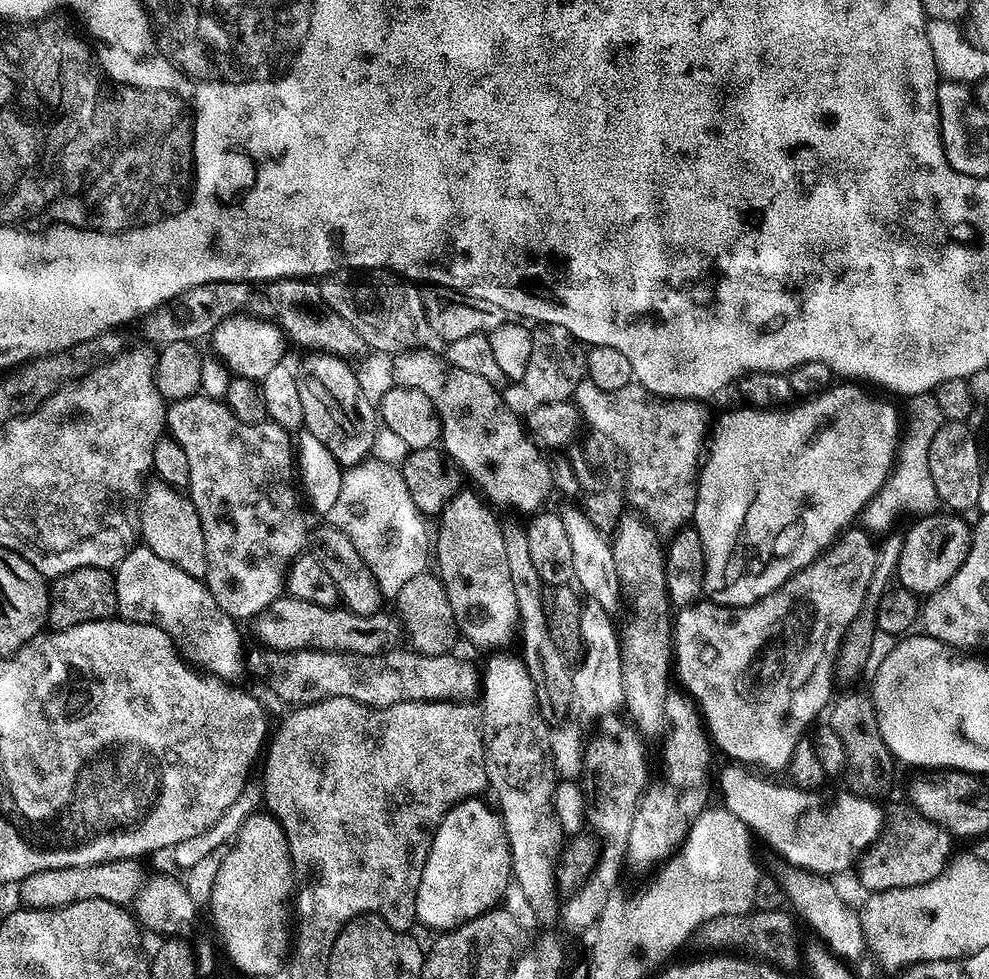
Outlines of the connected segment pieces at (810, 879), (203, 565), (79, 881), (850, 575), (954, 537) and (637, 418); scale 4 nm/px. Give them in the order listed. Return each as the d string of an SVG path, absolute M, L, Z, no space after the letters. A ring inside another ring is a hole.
M789 863L774 870L776 881L782 886L785 901L796 910L795 915L803 920L824 940L823 943L837 956L848 962L858 959L866 952L866 940L860 914L845 904L837 888L829 877L820 876L805 868L794 867Z
M155 479L154 482L145 485L141 496L140 536L143 547L154 550L158 558L166 558L166 562L178 566L178 570L186 570L186 574L207 577L206 542L202 534L202 522L191 495L162 479Z
M139 859L115 860L81 868L42 870L38 874L30 874L19 885L19 903L25 908L61 908L74 902L105 900L128 906L135 901L136 895L140 892L146 879L146 872L140 869L140 864Z
M855 528L845 531L833 543L831 548L824 549L816 559L800 572L795 572L781 588L775 588L770 594L762 599L756 600L753 604L747 604L745 608L728 608L725 604L713 604L711 602L698 602L691 608L681 608L674 616L674 670L680 674L680 680L686 686L686 691L696 701L704 718L704 723L710 733L710 739L717 749L720 748L729 756L729 761L739 762L741 765L762 764L766 768L773 768L776 772L783 773L788 763L792 760L794 746L805 739L808 727L811 729L817 723L816 715L829 707L833 699L832 686L834 687L833 668L836 664L836 655L839 654L839 646L846 628L853 621L854 616L862 607L862 600L865 597L867 587L870 586L871 576L878 565L876 550L872 546L872 539L869 533L864 530L860 532Z
M960 514L921 515L917 524L904 536L904 545L900 548L900 557L894 563L894 576L899 587L915 592L921 598L927 598L938 591L962 566L972 541L972 528Z
M583 379L581 383L576 388L576 393L574 395L574 403L582 417L583 423L589 424L589 429L592 432L597 432L598 434L606 434L606 438L610 438L610 442L614 444L617 451L623 457L623 462L626 465L626 500L629 505L632 504L637 513L642 514L643 519L647 521L652 528L656 530L661 537L672 538L676 536L678 532L681 531L685 526L692 524L692 515L694 514L694 506L696 505L696 486L701 476L702 469L702 457L706 452L706 441L710 436L710 416L708 420L708 408L707 403L701 402L699 400L677 400L675 398L661 398L658 396L653 396L652 393L648 392L638 383L631 383L623 386L620 390L600 390L598 386L594 386L594 382Z

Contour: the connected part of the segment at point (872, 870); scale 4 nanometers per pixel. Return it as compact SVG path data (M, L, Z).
M907 803L887 813L880 835L860 857L860 884L869 893L898 890L928 883L942 875L953 859L953 837L945 828L931 824L927 818Z

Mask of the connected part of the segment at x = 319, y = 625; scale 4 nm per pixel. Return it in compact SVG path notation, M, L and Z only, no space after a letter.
M285 594L257 614L254 625L256 624L259 643L273 652L301 652L311 649L317 652L353 652L372 656L376 652L385 651L393 643L392 635L396 628L398 632L398 624L393 617L392 620L387 614L359 616L338 606L318 606L314 602Z

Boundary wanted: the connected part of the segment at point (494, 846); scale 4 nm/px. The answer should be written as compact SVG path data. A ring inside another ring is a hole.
M473 798L455 804L442 818L430 846L430 854L426 858L426 866L422 870L422 882L418 886L416 899L416 920L428 928L436 928L437 933L447 932L460 924L478 918L483 912L490 912L501 903L504 891L513 883L511 847L504 823L499 811L487 808L483 799Z

